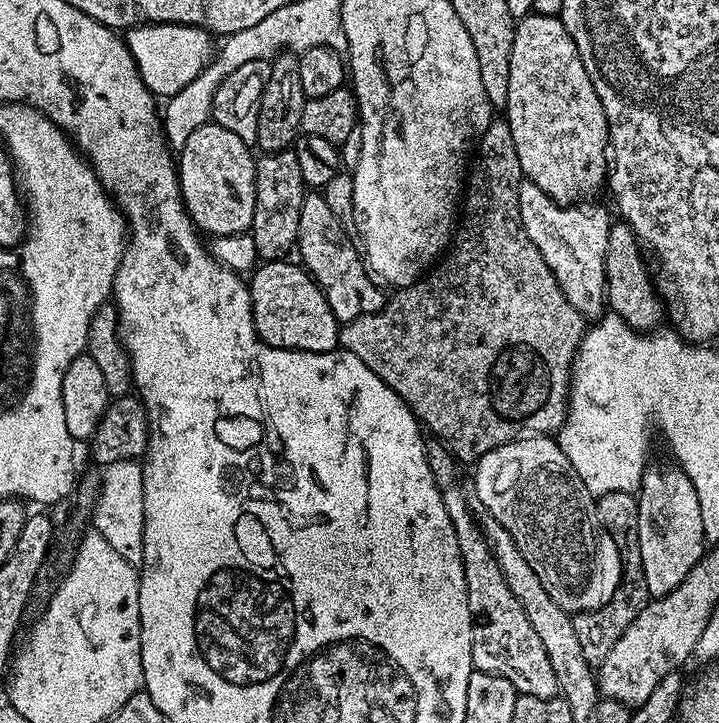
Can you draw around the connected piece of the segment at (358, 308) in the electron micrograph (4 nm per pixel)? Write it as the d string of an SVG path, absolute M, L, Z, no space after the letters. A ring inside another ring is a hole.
M312 190L305 195L298 214L296 248L300 252L299 259L317 286L324 291L326 302L330 302L330 310L341 325L349 324L367 312L376 312L384 306L386 299L385 293L380 293L381 285L370 275L357 245L348 241L348 231L345 225L338 222L338 218L334 218L323 194Z

